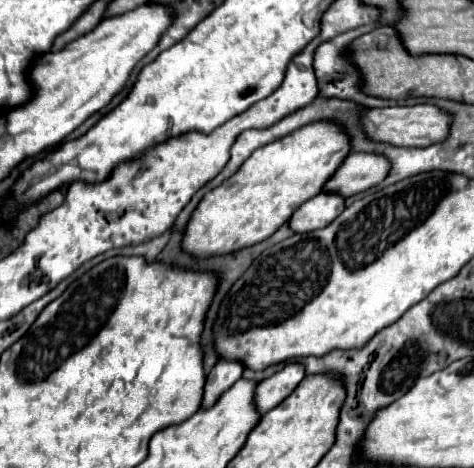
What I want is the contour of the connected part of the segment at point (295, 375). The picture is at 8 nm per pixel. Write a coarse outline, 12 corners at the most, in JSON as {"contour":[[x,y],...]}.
{"contour":[[287,364],[255,386],[257,412],[265,414],[303,380],[299,364]]}

